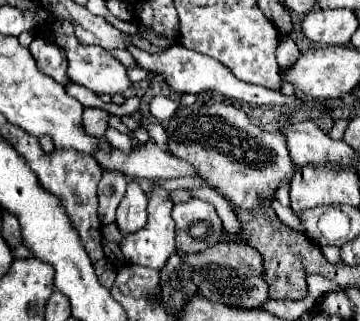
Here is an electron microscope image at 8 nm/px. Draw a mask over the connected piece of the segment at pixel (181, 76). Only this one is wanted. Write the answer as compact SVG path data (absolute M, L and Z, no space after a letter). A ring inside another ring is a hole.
M128 42L126 50L132 54L134 62L140 68L144 68L148 72L160 74L172 92L202 94L206 90L212 90L212 92L220 92L220 94L224 94L228 98L234 98L236 102L250 104L250 106L286 104L292 110L300 108L300 98L298 96L284 96L282 92L270 92L268 88L258 88L258 86L252 86L252 84L242 84L238 78L234 78L234 74L228 72L228 68L224 68L222 64L218 64L214 58L202 56L198 52L190 52L188 48L182 48L182 44L174 44L170 50L164 50L164 52L158 52L158 54L150 54L150 52L146 52L146 50L142 50L142 48L138 48L138 46L134 46L134 44Z

